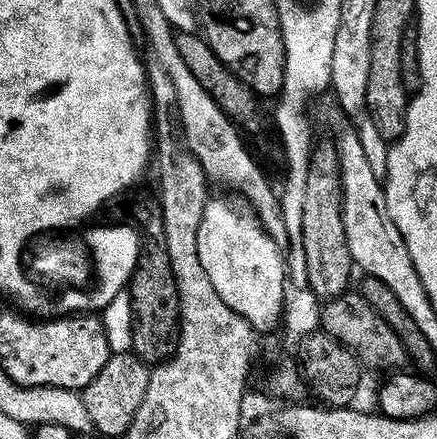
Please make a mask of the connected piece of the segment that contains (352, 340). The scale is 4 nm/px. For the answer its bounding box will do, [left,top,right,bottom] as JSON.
[319,290,409,372]

